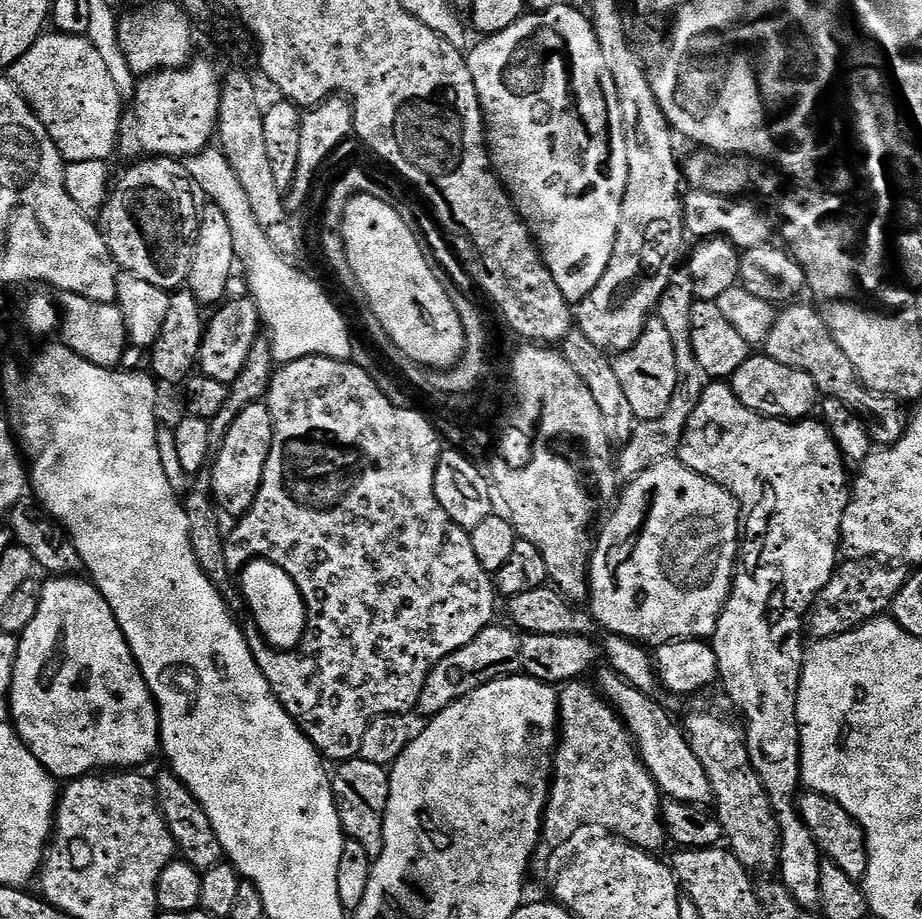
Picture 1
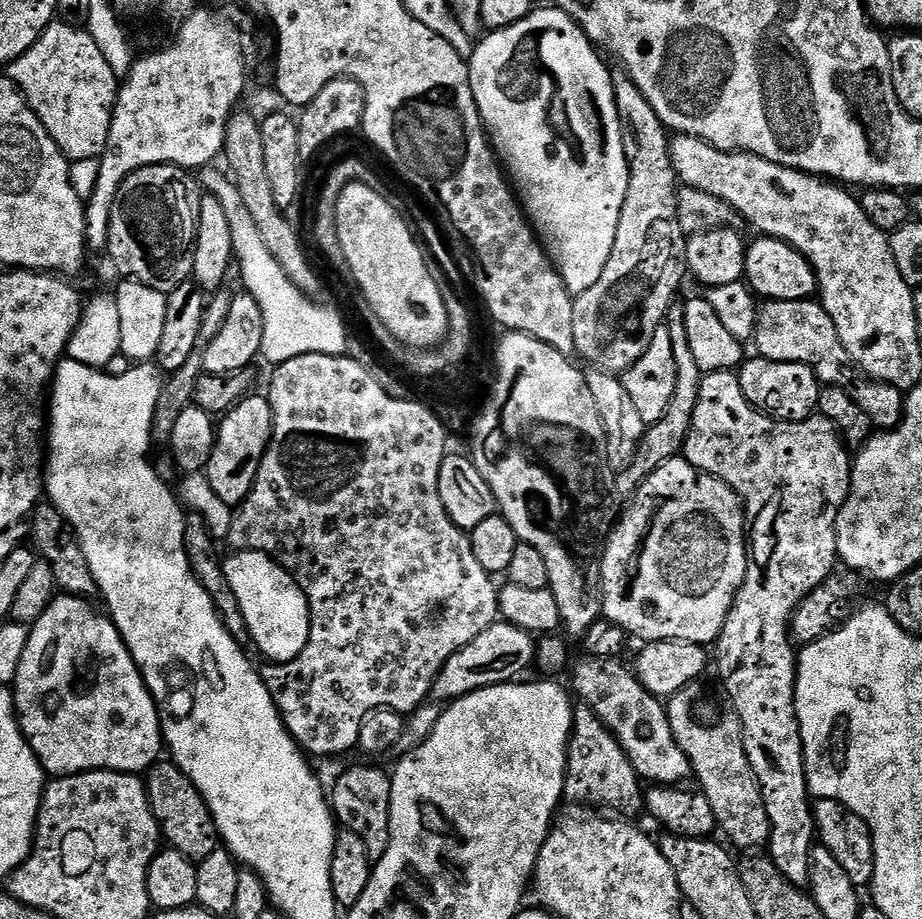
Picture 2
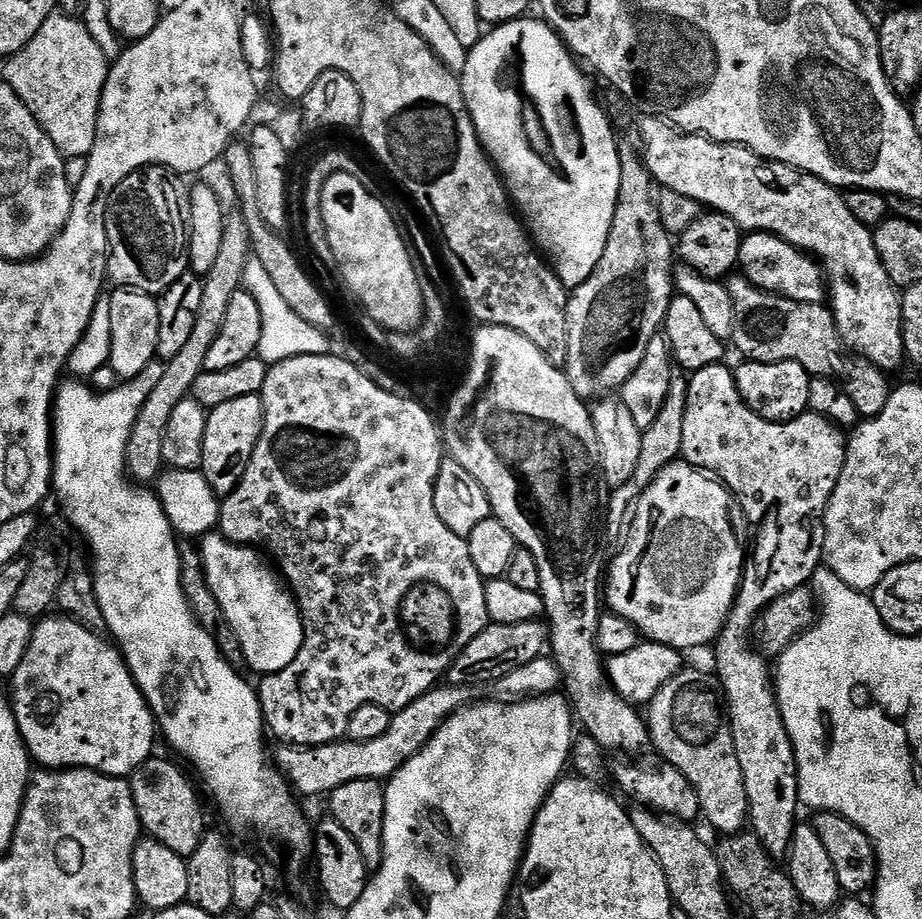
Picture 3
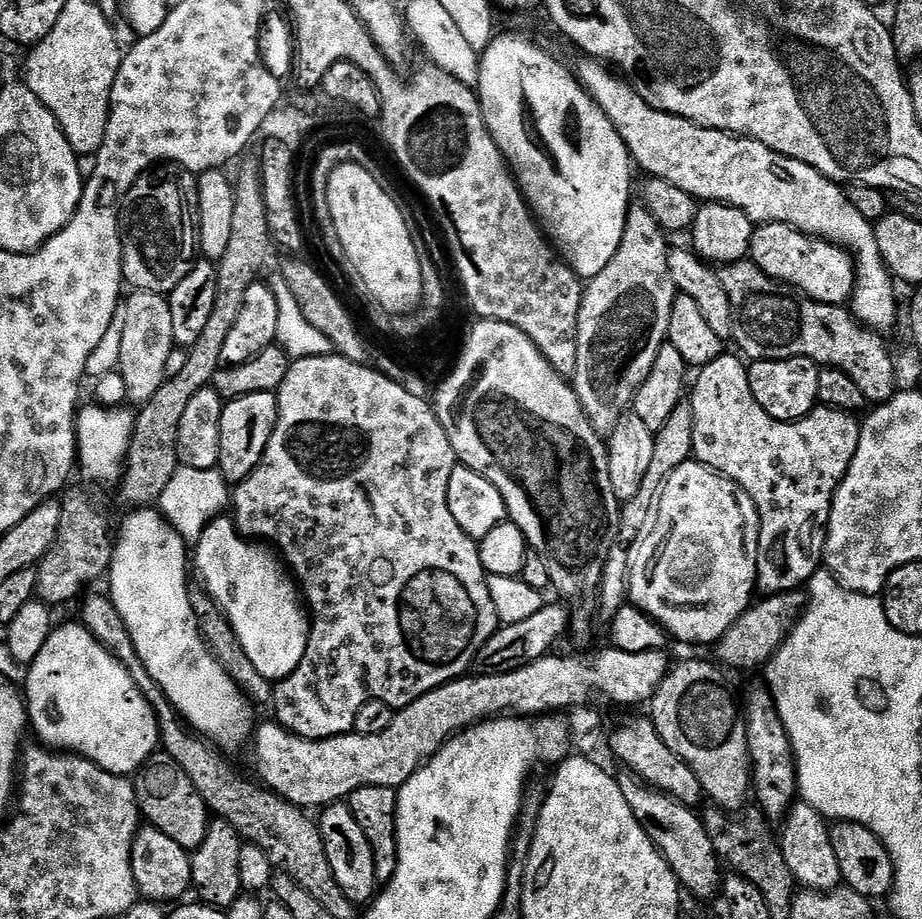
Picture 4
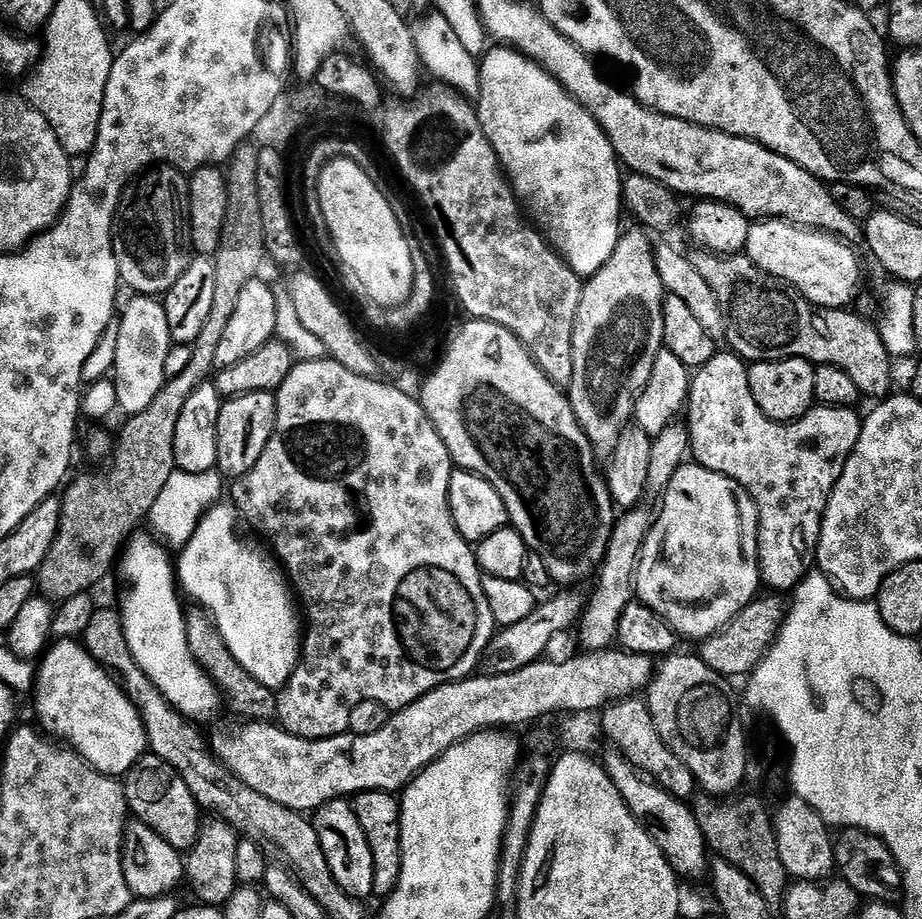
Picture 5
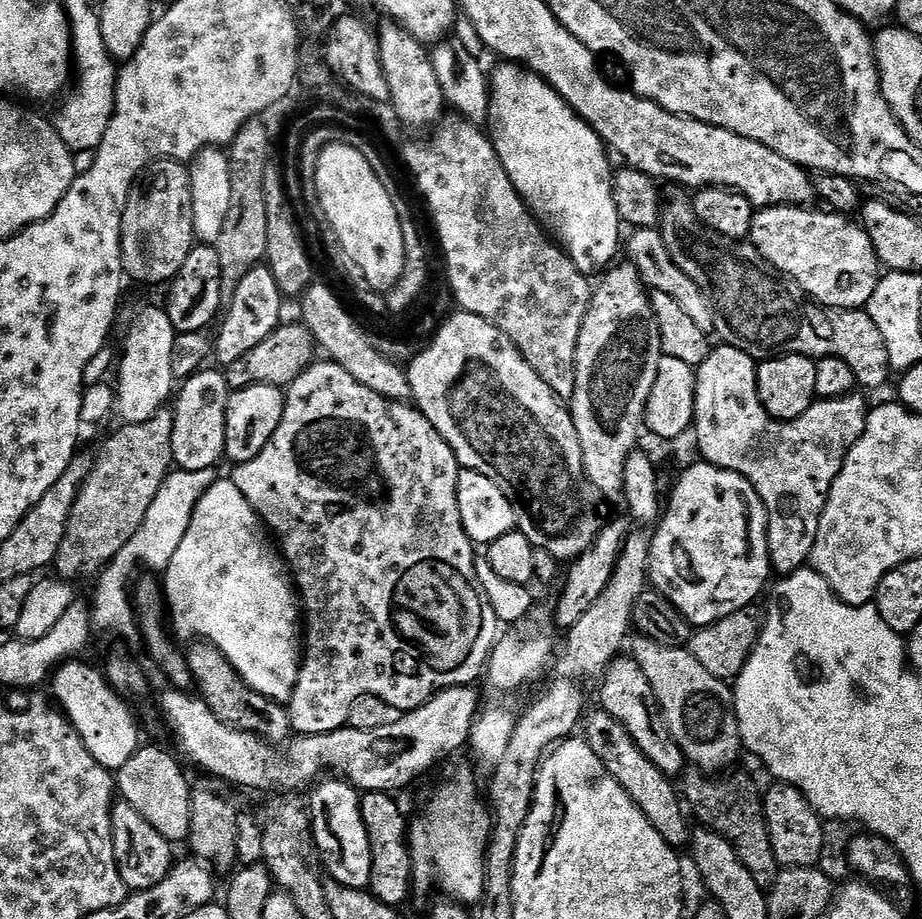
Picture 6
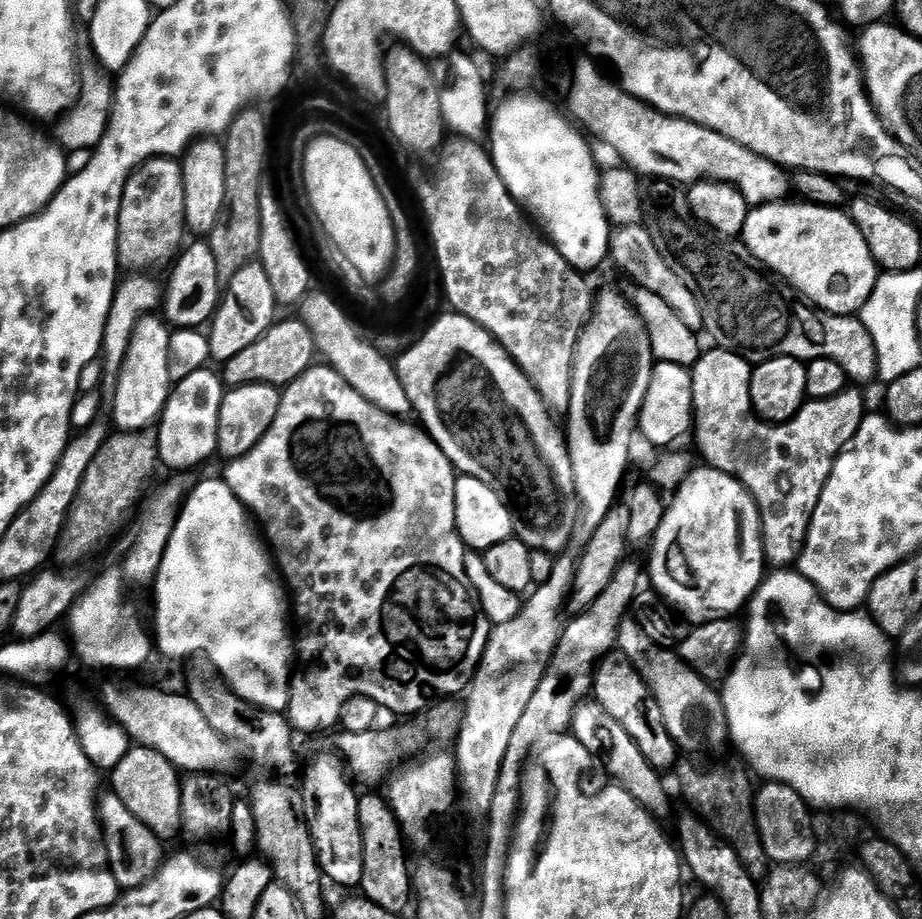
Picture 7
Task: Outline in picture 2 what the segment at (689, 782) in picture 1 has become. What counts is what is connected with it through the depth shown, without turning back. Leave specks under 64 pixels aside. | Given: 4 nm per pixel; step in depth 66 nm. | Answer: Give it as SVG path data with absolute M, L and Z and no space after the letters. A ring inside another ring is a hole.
M591 654L581 657L570 668L571 691L577 697L580 695L584 699L581 701L615 734L641 781L648 782L648 779L652 779L651 783L656 786L683 785L687 781L684 779L692 776L692 763L690 758L686 758L682 746L678 746L674 732L670 730L667 707L657 697L651 696L636 679L635 671L628 669L627 672L619 664L619 659Z

